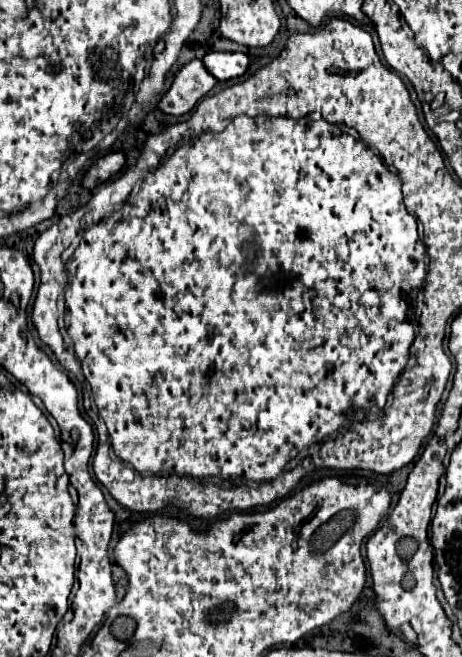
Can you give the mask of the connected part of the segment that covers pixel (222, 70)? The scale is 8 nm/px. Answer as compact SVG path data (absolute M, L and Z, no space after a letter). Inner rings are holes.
M207 53L203 63L217 81L227 81L241 77L247 71L249 57L245 53Z

